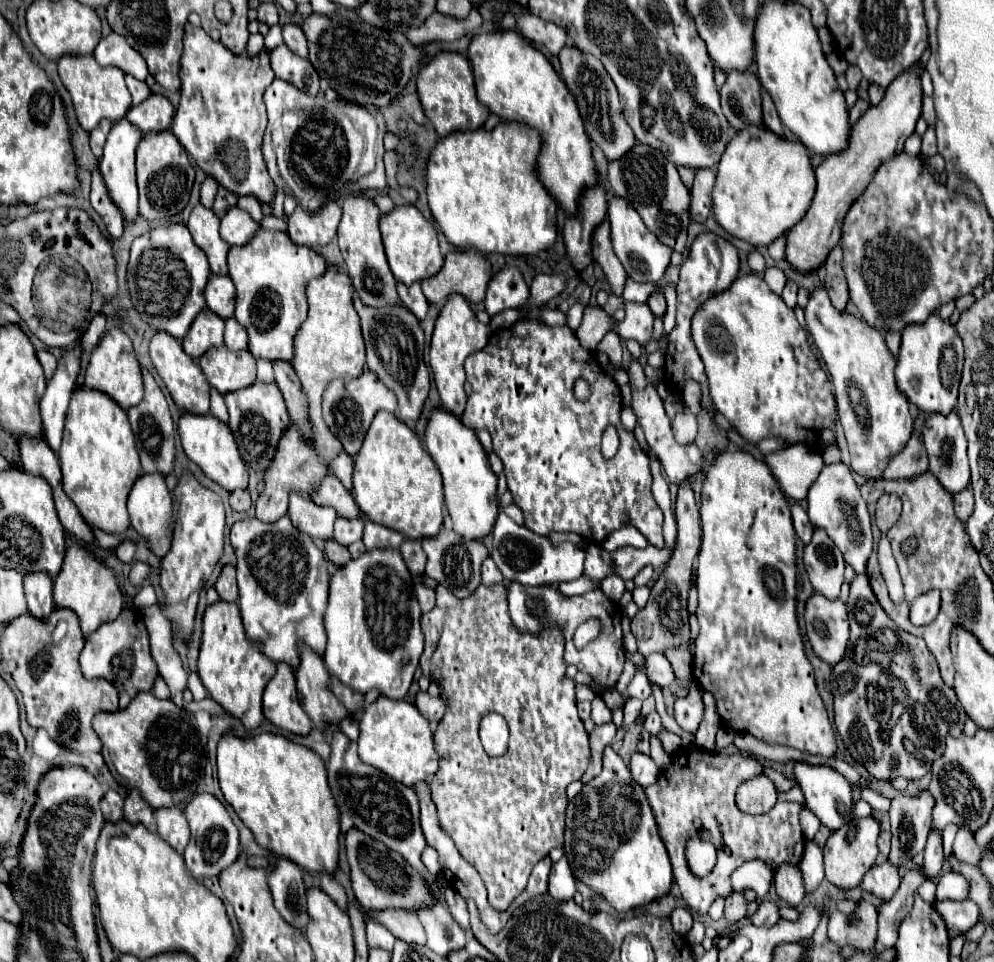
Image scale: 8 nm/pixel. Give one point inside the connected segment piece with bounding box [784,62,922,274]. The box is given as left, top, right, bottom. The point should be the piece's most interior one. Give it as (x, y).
(880, 134)

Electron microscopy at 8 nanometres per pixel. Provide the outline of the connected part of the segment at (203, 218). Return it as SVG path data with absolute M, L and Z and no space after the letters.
M198 204L198 206L194 206L186 226L192 234L194 244L200 250L204 250L204 254L208 256L210 270L214 274L226 276L228 274L226 256L228 256L230 246L226 246L226 242L220 238L220 220L212 214L212 210Z

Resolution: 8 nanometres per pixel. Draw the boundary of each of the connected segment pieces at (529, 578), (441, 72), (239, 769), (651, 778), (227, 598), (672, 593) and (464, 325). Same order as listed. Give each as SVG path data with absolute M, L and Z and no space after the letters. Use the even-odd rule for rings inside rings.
M504 512L498 514L492 536L494 536L494 550L490 558L498 564L500 572L510 582L518 580L520 584L526 586L560 584L566 580L574 580L584 572L584 548L570 542L562 542L554 546L552 542L548 542L548 536L540 536L528 530L526 526L514 524L514 520L510 520Z
M458 52L436 54L420 70L416 86L418 86L418 96L424 106L426 118L432 122L438 136L442 136L442 138L454 130L476 130L486 122L486 118L490 114L490 110L484 104L478 104L478 100L476 100L474 76L472 76L468 58Z
M230 732L218 744L218 782L226 802L236 810L240 820L252 830L256 842L274 856L296 862L310 874L334 874L340 854L340 812L332 798L324 760L306 746L286 740L282 734L258 734L240 740Z
M632 754L632 760L630 760L630 772L632 772L632 778L640 784L640 786L650 786L658 780L658 766L654 764L654 760L646 754Z
M224 566L222 574L216 582L216 590L224 602L238 602L238 586L236 586L236 568Z
M684 482L678 490L674 514L676 514L676 522L678 522L678 540L676 540L676 548L672 552L672 558L668 560L668 566L664 568L664 572L654 582L648 604L630 622L630 630L636 636L638 650L642 656L648 656L652 652L664 654L672 646L688 646L690 626L688 626L686 598L688 598L688 590L692 584L694 562L696 562L698 550L700 550L698 546L702 542L700 512L698 512L698 504L694 500L694 494L692 494L692 488L688 482Z
M458 294L448 296L446 306L442 308L442 312L438 316L436 328L434 328L434 334L432 334L430 366L432 366L432 372L434 372L434 382L436 382L442 406L444 406L444 410L448 410L454 416L462 416L464 406L466 406L464 360L466 360L468 354L472 354L472 352L480 350L482 346L486 346L488 338L490 338L490 328L476 320L476 316L470 310L468 302L464 302L464 298L458 296ZM468 322L470 322L470 336L468 336Z

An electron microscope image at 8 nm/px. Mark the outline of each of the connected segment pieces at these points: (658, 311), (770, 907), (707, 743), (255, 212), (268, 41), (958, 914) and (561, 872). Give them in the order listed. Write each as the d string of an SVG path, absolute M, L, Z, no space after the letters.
M654 292L654 294L650 296L648 306L650 306L650 310L652 310L652 314L654 314L656 318L664 316L664 312L666 312L666 300L664 300L664 296L662 296L660 292Z
M764 900L758 906L756 914L752 916L752 924L756 926L774 926L778 920L780 920L780 908L774 900Z
M702 692L702 702L704 702L704 718L694 736L696 736L696 744L700 748L712 750L714 736L716 736L716 706L714 706L714 698L710 692Z
M240 196L238 198L238 204L236 204L240 210L246 210L256 222L262 220L262 208L260 208L260 202L254 198L254 196Z
M280 24L272 26L272 28L268 30L268 34L264 36L264 48L266 48L266 50L276 48L278 44L282 44L282 26L280 26Z
M944 900L944 902L934 902L934 908L940 912L946 924L958 926L962 932L970 930L978 920L978 906L972 900Z
M563 855L558 862L552 864L550 880L548 880L548 894L560 902L570 900L576 892L576 882L572 876L572 870L568 866L568 857Z

